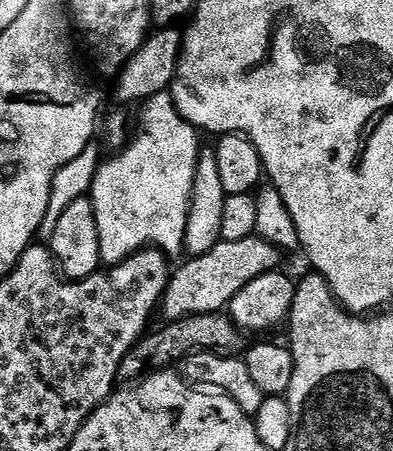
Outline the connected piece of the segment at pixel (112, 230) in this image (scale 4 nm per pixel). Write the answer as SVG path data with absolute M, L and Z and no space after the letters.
M170 92L153 95L148 101L142 102L141 109L143 114L139 117L139 129L143 133L135 133L112 161L104 160L91 184L89 196L93 203L93 211L97 215L101 262L107 267L119 265L126 257L131 257L148 247L159 249L168 255L184 252L185 223L191 206L193 179L197 175L201 133L177 111Z

